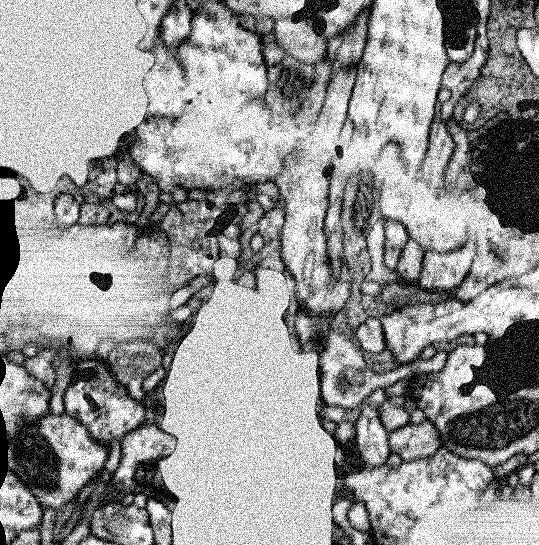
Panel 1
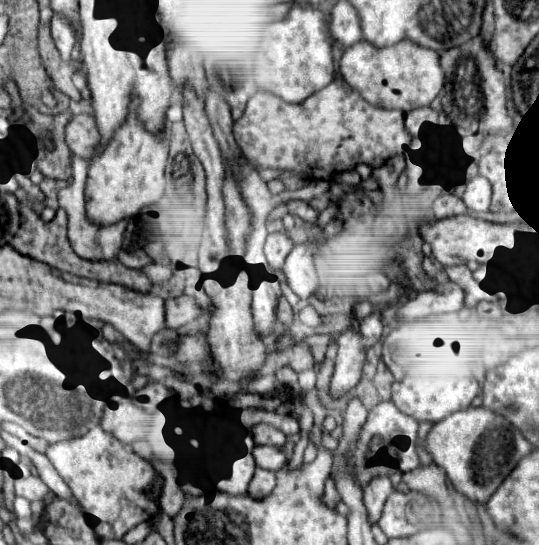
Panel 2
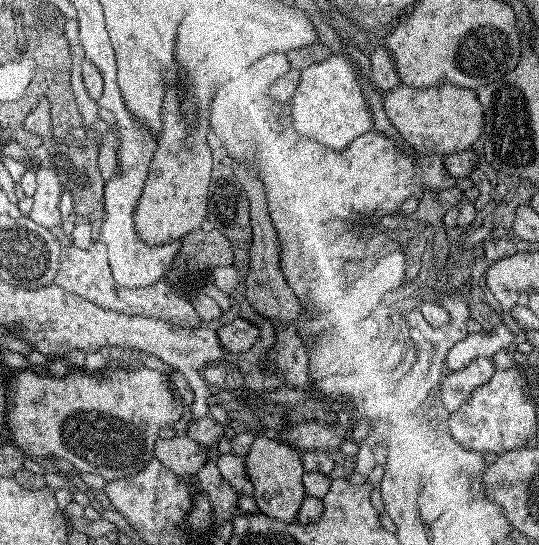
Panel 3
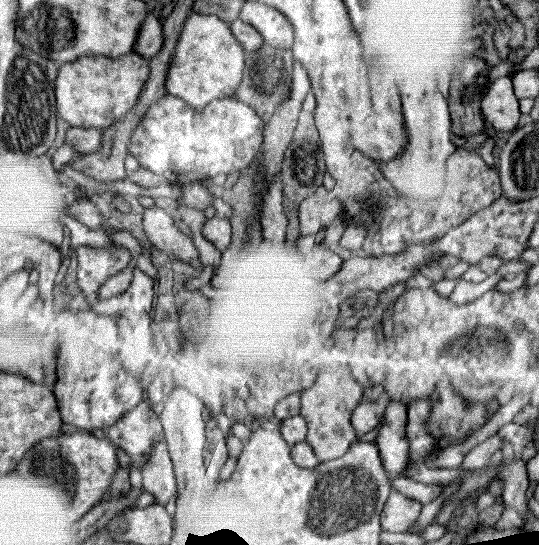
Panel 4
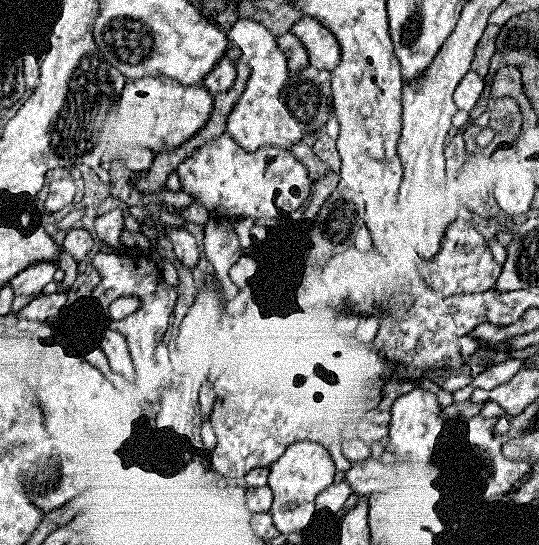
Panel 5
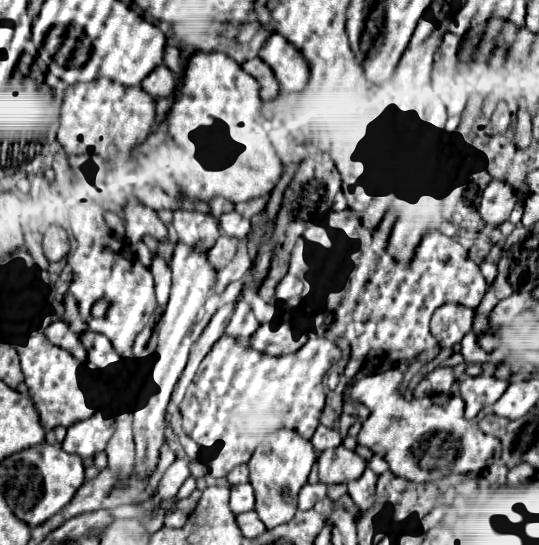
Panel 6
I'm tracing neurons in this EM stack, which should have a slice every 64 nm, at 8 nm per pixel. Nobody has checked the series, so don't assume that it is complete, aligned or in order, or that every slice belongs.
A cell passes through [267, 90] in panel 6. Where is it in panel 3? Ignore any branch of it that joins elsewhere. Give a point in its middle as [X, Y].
[283, 89]

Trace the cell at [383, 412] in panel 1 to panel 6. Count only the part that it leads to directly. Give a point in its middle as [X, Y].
[326, 438]

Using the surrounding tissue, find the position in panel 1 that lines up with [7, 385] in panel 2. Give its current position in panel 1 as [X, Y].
[530, 409]

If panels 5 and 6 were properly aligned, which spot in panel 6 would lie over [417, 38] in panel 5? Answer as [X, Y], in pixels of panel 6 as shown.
[378, 55]

